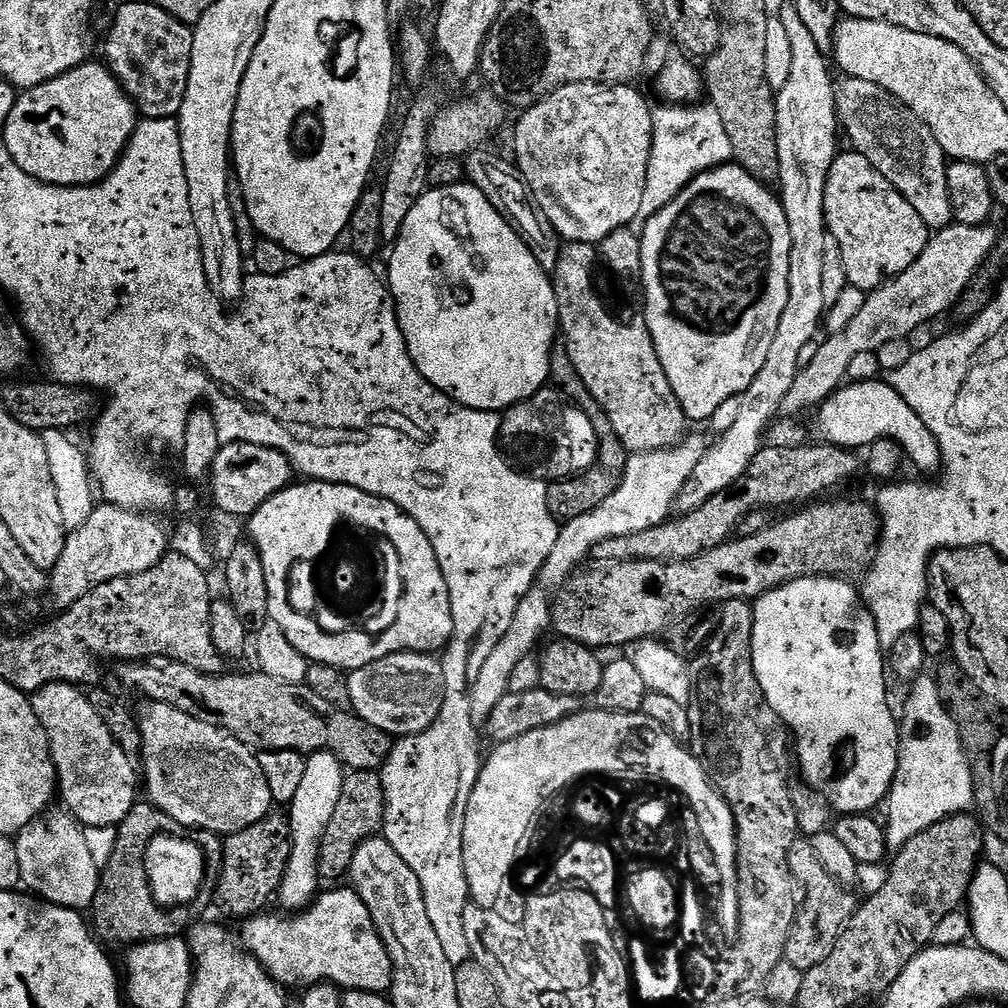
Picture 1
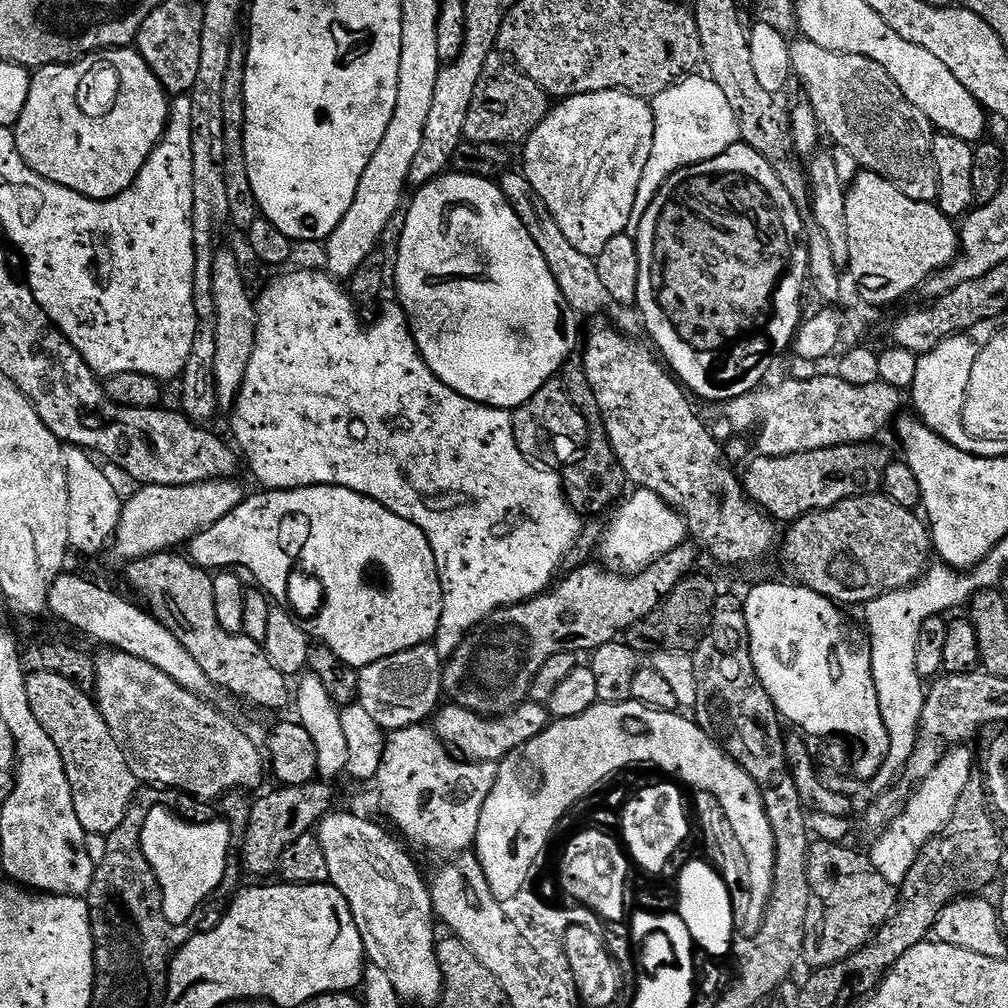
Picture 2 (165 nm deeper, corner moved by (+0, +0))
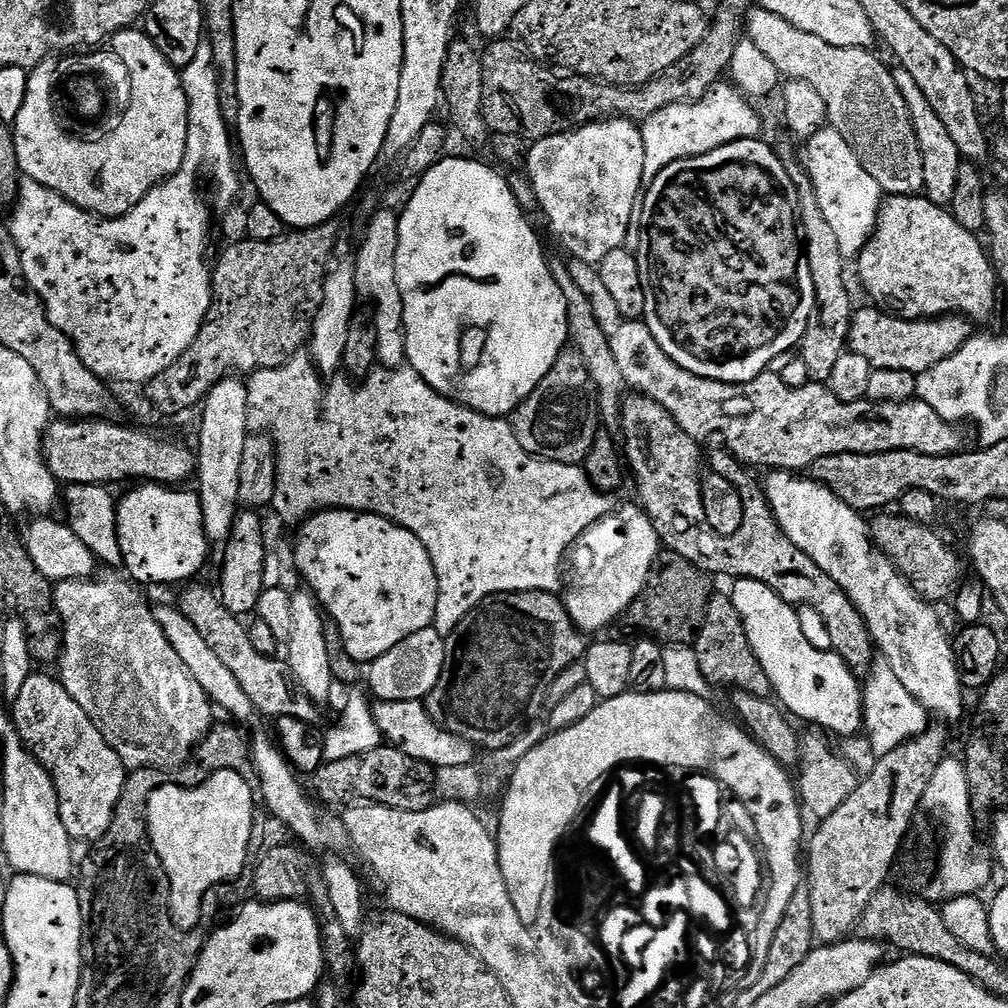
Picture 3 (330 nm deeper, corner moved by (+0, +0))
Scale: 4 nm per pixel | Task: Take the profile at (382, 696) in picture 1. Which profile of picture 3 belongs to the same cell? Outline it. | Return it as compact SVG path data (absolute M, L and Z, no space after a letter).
M436 627L418 630L418 634L410 634L410 638L398 642L394 650L386 650L386 654L382 654L367 665L367 691L376 700L390 702L424 700L432 693L434 686L438 686L449 659L450 653L445 637L438 634Z

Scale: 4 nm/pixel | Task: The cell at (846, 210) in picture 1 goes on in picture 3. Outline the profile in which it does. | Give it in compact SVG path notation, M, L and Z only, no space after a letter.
M917 194L914 196L888 196L880 205L880 217L876 223L876 232L872 235L868 245L864 247L858 257L860 263L860 280L864 283L864 288L873 296L877 305L883 306L889 313L899 314L905 320L923 320L925 318L939 318L949 314L959 314L973 322L988 320L996 312L996 288L998 281L996 270L992 267L989 253L980 245L981 237L975 232L966 230L954 217L948 208L940 208L934 202L930 202L927 196Z

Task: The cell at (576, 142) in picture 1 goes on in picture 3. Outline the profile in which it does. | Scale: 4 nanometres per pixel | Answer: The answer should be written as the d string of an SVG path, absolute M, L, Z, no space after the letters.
M613 118L597 120L595 124L573 128L571 132L557 136L547 136L529 147L526 175L534 186L540 212L548 219L553 234L560 239L565 248L563 251L571 259L599 266L610 250L625 247L628 227L631 224L633 227L638 212L638 201L645 187L642 131L633 121Z

